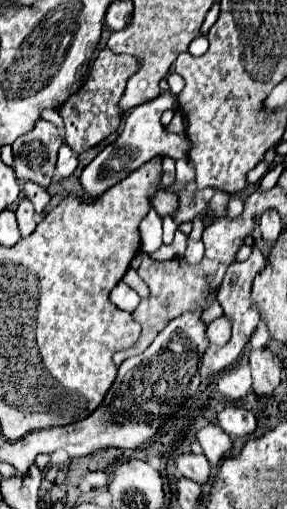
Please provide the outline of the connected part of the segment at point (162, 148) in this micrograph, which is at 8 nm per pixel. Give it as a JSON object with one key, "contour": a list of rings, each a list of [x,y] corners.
{"contour":[[[161,93],[157,99],[147,101],[129,111],[119,137],[113,143],[109,143],[81,173],[81,185],[89,193],[89,197],[105,193],[119,179],[139,169],[153,157],[171,157],[175,161],[185,158],[185,151],[189,151],[189,143],[185,143],[185,134],[167,133],[161,125],[161,115],[167,109],[175,109],[175,97],[171,93]]]}

